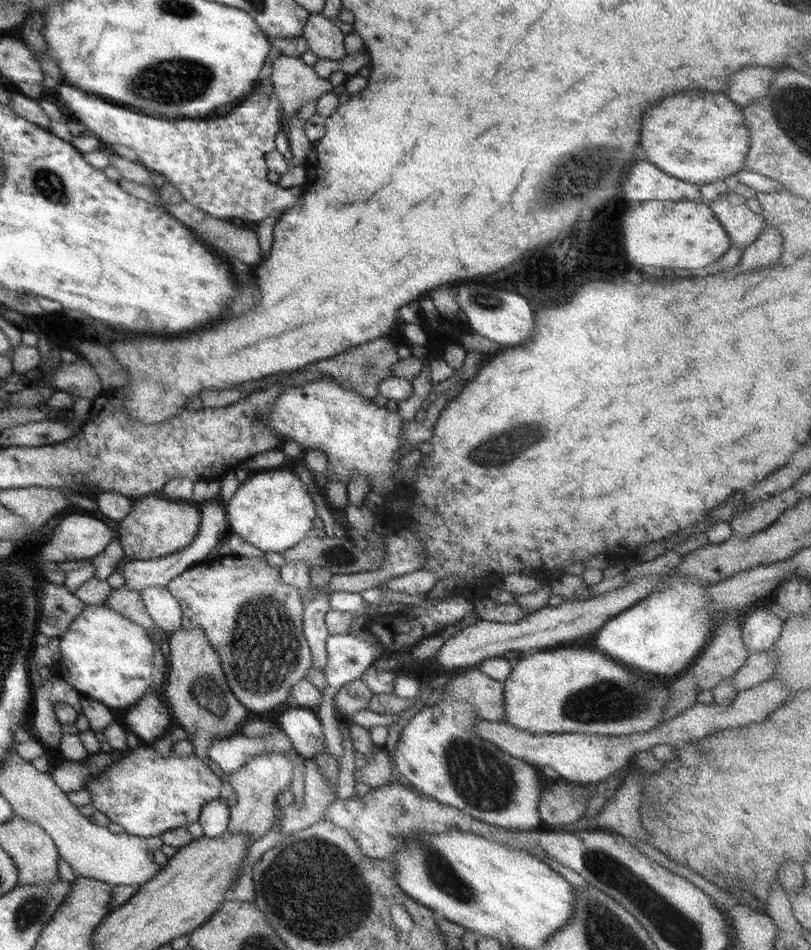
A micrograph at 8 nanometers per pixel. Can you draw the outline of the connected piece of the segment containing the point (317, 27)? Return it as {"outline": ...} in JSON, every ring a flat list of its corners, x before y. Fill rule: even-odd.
{"outline":[[310,13,301,35,318,59,340,60,347,56,343,43,345,35,321,13]]}

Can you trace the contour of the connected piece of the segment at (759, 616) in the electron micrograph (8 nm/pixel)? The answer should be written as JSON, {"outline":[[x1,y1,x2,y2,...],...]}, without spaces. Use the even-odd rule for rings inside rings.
{"outline":[[755,605,742,618,742,640,749,654,770,651,781,636,784,622,769,607]]}

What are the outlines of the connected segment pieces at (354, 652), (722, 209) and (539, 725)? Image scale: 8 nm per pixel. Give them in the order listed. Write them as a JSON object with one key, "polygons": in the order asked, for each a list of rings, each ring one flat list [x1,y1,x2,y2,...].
{"polygons":[[[462,594,453,595,444,601,439,601,436,605,412,605,409,610,399,612,399,614,386,614,385,616,377,616,367,622,367,629,371,634,369,640,360,640,348,633,329,635,326,641,327,663,323,668,323,675,328,681,327,689,322,692,323,699,320,706,315,710,317,717,322,723,322,731,325,736,326,752,333,756,340,765,341,758,344,754,343,736,341,731,336,726,335,708,333,706,333,698,336,696,338,690,351,680,361,678,361,674,370,666,374,666,376,660,386,660,392,656,404,658,410,656,412,648,417,647,422,640,430,638,430,636,439,635,446,627,446,625,460,620,465,615,474,612,474,605,468,601]],[[731,188,728,195,720,197,708,206,714,211,731,240,731,246,744,250,764,233,766,222,761,214,752,212,744,199]],[[563,645,562,648,552,652,537,651,530,657,520,660,511,670,508,678,503,683,505,688,504,700,506,711,504,722,510,724,510,726,514,726,514,728,518,728,518,730,528,731,532,734,568,733,571,730,578,730,582,734,622,736,638,732,648,732,652,729,656,729,661,723,663,723,662,716,664,716,665,706,670,702,670,689,664,686,664,680,660,680,660,677,638,673,630,667,627,667,625,664,619,663,617,660,610,658,607,654,602,654,602,651,597,651,591,645,578,648,575,648,572,645]]]}

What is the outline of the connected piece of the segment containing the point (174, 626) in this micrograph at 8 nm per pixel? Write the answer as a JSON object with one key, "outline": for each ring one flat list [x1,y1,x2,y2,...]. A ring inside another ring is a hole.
{"outline":[[152,586,142,589,140,593,142,602,156,626,170,634,181,628,181,606,167,587]]}

